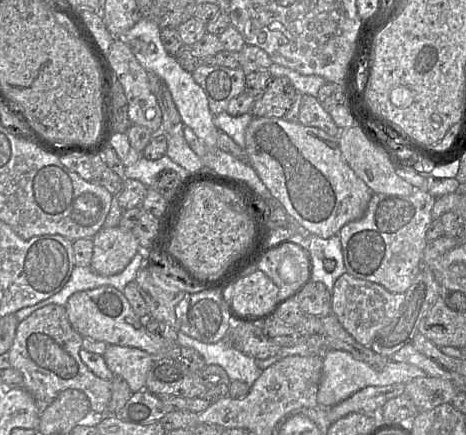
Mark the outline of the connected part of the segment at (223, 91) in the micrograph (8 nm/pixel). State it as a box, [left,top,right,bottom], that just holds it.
[191,64,246,116]

